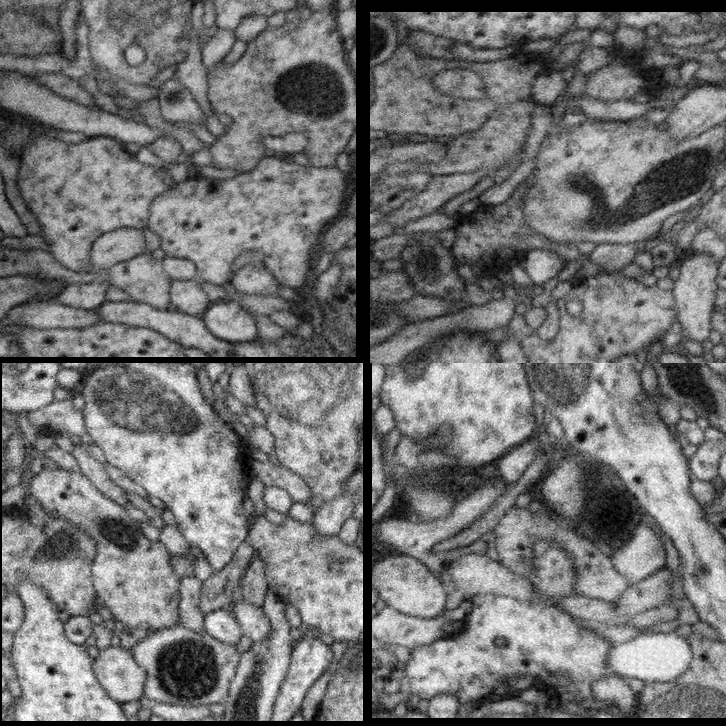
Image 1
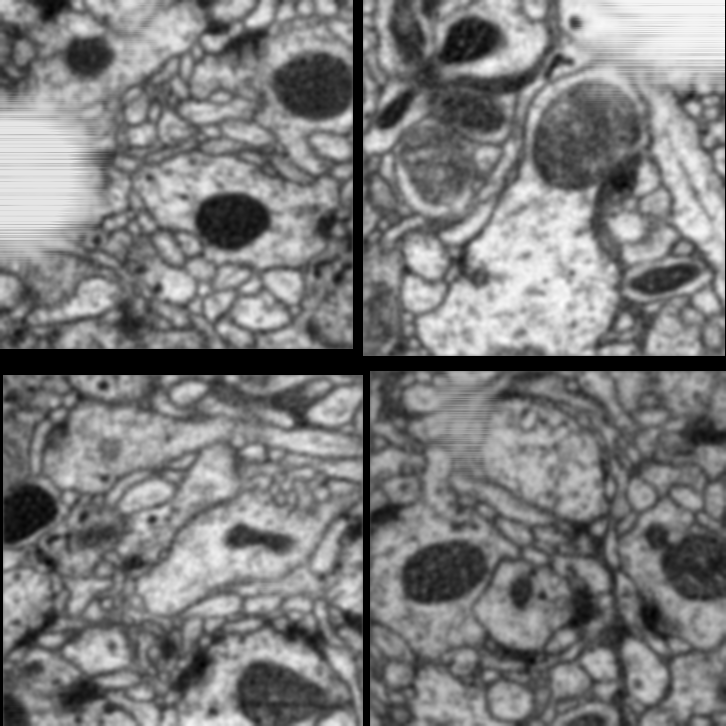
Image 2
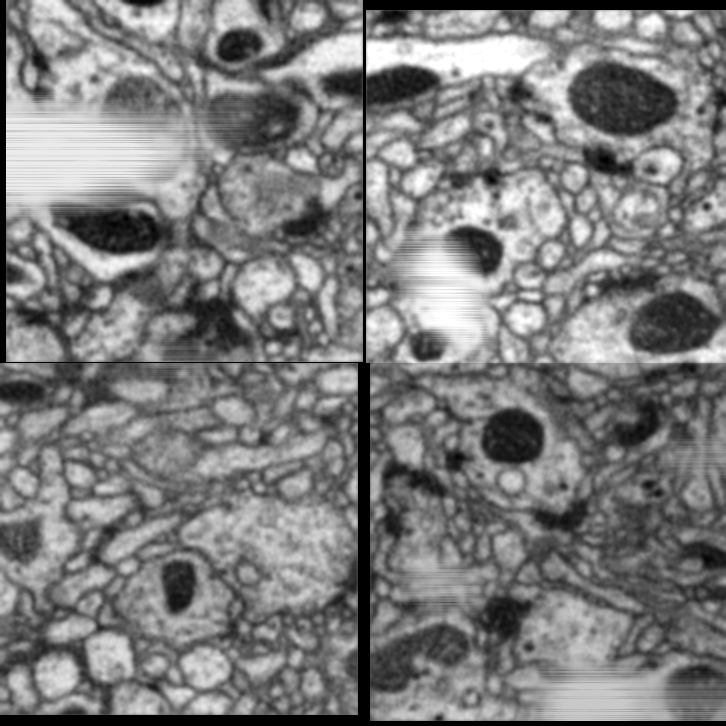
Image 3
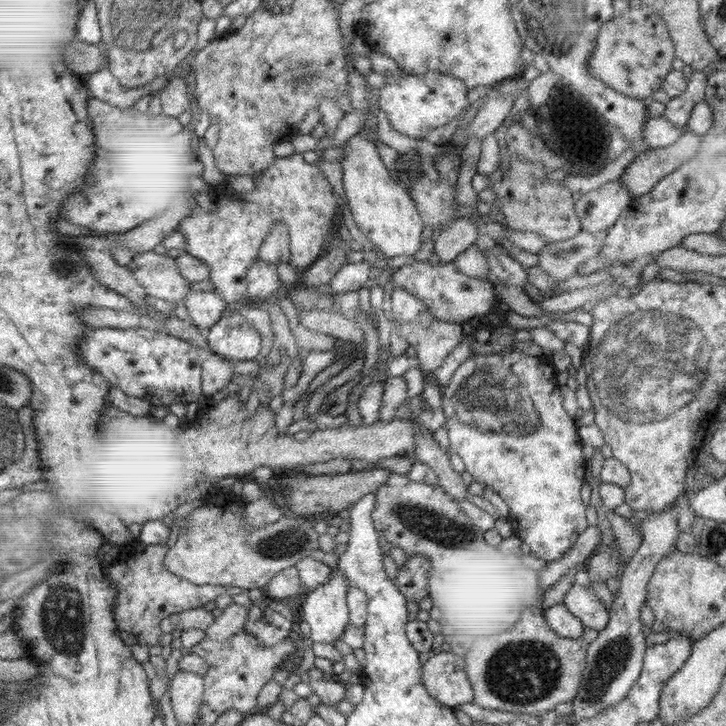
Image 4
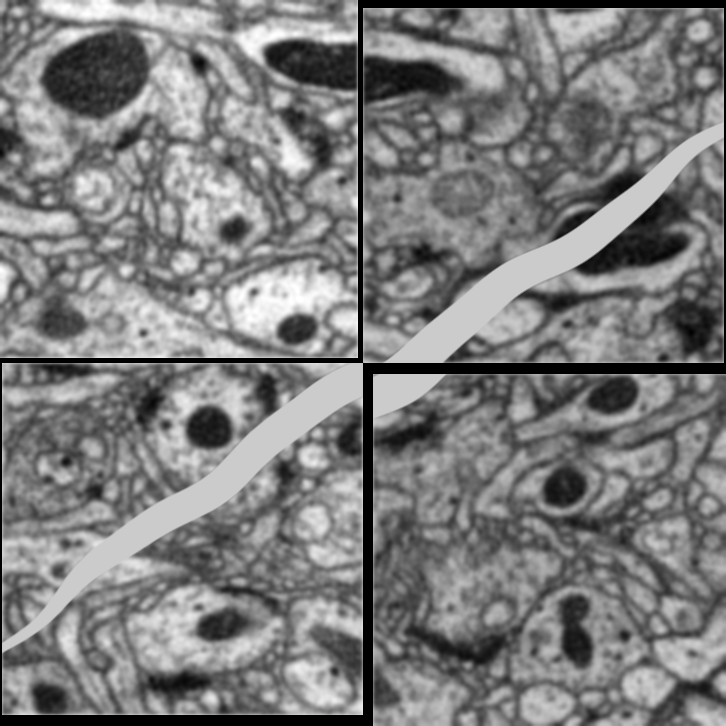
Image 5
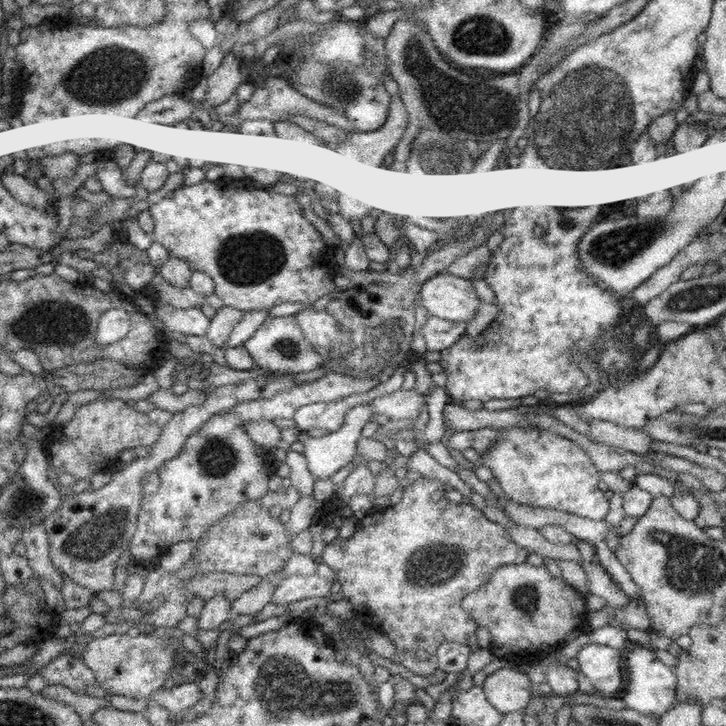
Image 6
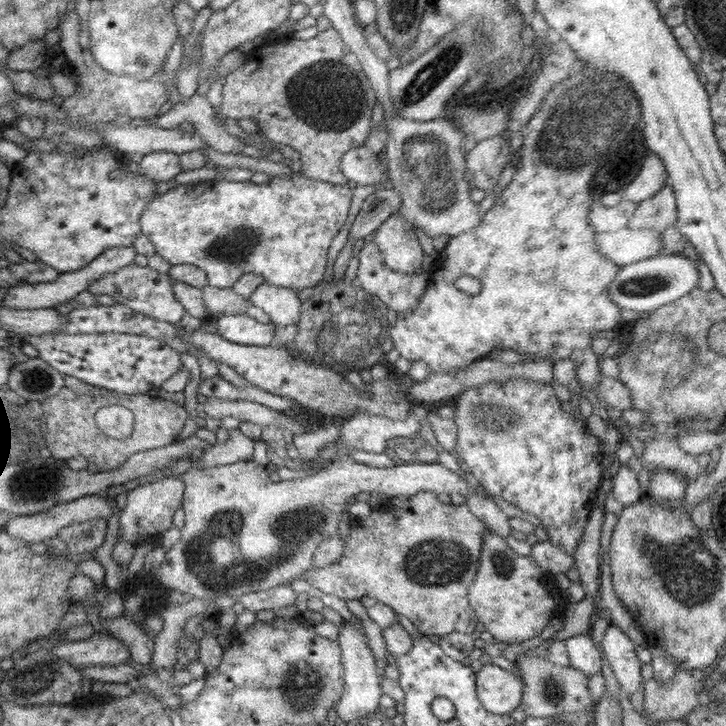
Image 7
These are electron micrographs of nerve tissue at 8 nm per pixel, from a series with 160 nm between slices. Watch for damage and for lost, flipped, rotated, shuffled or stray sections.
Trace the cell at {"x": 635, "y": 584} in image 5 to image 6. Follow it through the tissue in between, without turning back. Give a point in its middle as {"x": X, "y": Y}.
{"x": 530, "y": 539}

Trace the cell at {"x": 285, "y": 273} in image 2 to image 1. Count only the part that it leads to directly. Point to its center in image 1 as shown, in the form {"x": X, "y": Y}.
{"x": 249, "y": 280}

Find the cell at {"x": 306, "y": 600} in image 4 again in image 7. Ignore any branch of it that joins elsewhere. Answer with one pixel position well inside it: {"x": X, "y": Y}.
{"x": 361, "y": 692}

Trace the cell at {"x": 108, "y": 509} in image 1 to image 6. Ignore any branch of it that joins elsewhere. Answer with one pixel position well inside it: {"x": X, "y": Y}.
{"x": 529, "y": 613}

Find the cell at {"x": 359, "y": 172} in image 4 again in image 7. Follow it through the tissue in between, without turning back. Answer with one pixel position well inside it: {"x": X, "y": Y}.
{"x": 402, "y": 252}

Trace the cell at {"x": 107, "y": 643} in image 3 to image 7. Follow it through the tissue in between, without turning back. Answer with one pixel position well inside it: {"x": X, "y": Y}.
{"x": 583, "y": 656}

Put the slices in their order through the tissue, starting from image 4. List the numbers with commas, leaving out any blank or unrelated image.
4, 1, 7, 2, 6, 3, 5

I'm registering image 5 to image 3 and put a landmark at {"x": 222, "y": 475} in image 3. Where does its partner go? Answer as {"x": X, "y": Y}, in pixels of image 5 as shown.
{"x": 515, "y": 501}

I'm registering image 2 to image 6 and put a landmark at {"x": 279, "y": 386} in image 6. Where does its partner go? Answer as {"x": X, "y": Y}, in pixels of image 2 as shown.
{"x": 287, "y": 383}

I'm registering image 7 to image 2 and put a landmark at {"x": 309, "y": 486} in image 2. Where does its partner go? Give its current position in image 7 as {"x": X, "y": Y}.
{"x": 301, "y": 469}

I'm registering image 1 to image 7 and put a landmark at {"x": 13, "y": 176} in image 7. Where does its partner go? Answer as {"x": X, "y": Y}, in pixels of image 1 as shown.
{"x": 17, "y": 166}

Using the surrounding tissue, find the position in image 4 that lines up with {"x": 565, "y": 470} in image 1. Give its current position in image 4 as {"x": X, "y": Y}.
{"x": 552, "y": 110}

